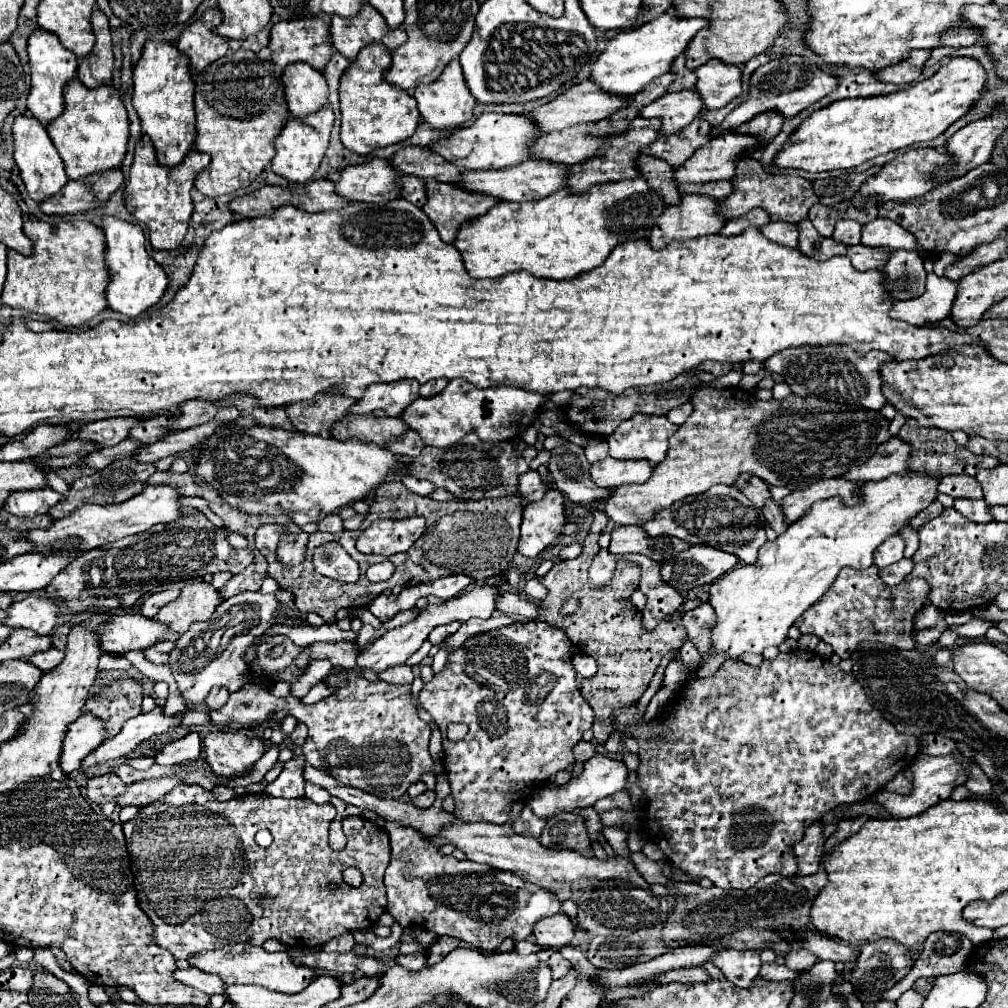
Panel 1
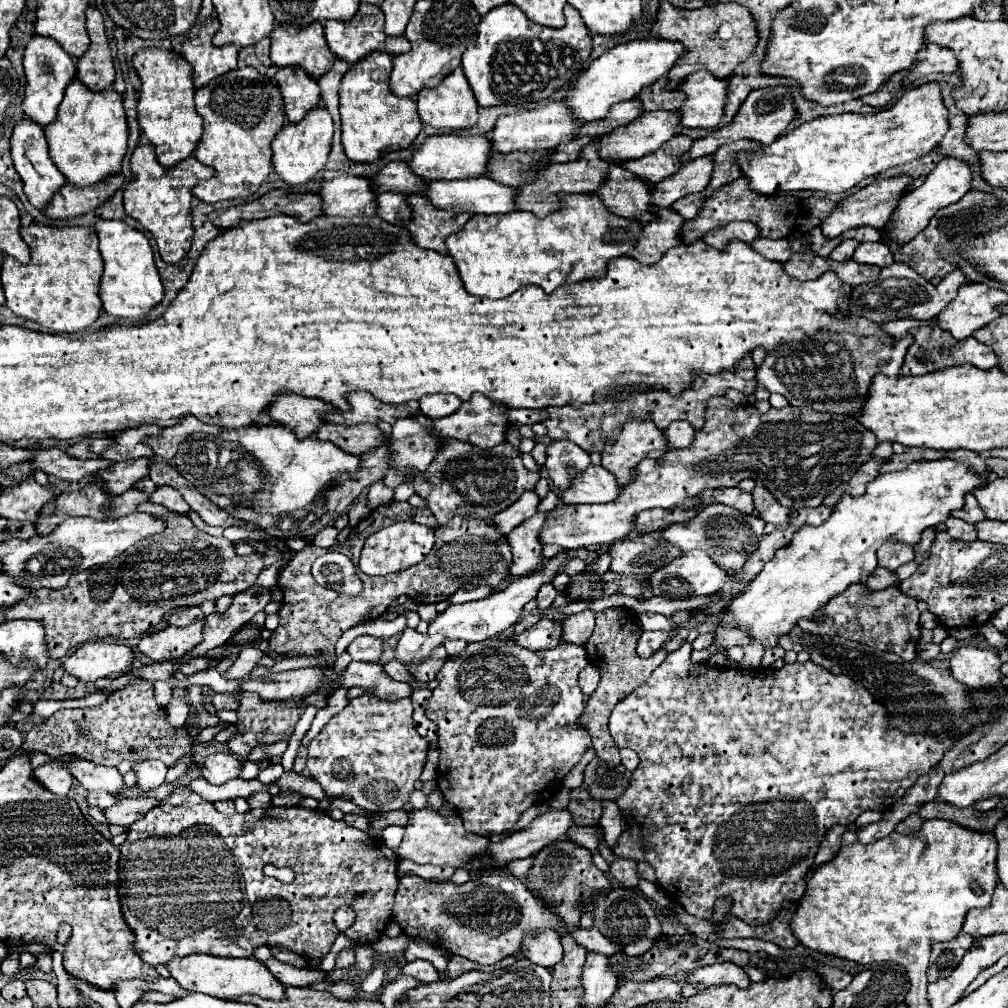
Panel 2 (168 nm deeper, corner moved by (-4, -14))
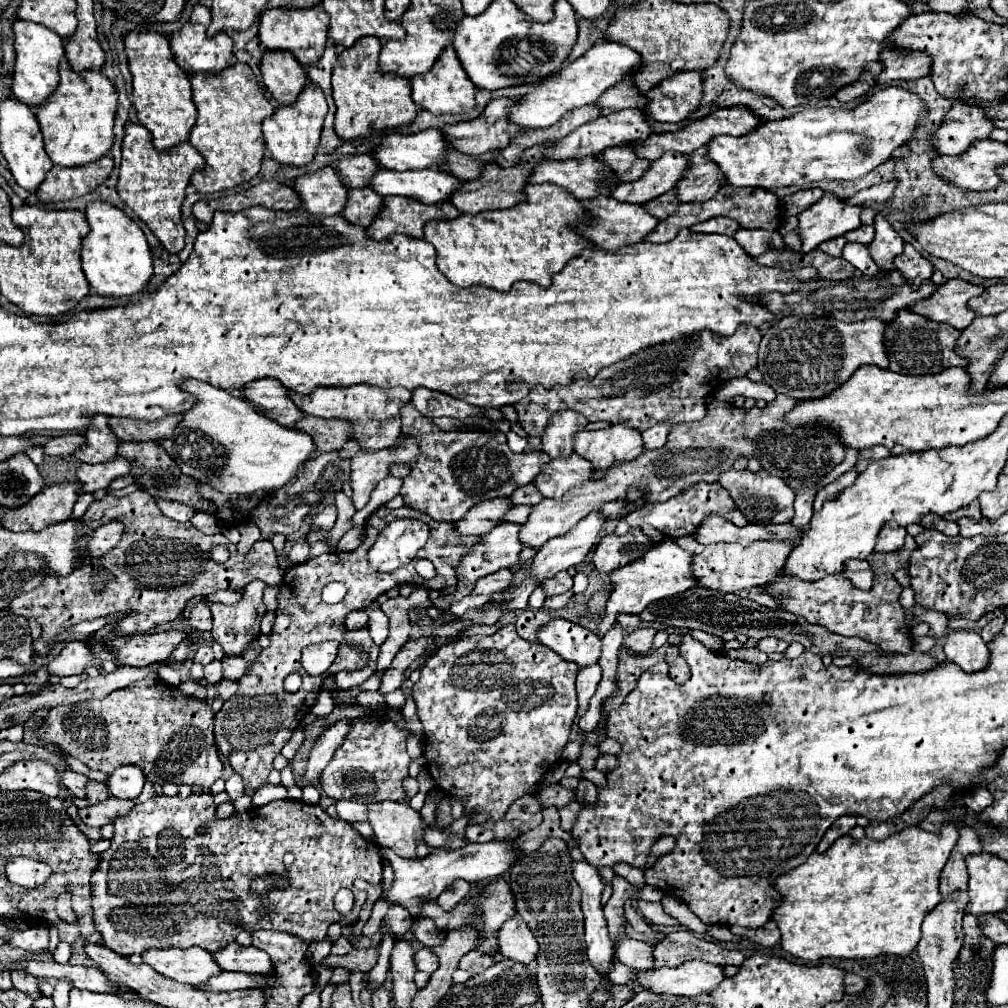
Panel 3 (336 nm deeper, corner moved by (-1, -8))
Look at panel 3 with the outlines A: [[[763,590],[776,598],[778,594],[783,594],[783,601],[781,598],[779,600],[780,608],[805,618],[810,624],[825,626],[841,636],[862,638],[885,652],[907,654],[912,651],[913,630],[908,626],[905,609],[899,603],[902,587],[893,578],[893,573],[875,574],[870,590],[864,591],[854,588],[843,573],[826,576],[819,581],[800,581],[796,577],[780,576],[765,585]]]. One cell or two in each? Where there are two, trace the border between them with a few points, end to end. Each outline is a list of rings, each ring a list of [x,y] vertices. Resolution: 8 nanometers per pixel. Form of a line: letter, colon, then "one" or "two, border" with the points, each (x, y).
A: one

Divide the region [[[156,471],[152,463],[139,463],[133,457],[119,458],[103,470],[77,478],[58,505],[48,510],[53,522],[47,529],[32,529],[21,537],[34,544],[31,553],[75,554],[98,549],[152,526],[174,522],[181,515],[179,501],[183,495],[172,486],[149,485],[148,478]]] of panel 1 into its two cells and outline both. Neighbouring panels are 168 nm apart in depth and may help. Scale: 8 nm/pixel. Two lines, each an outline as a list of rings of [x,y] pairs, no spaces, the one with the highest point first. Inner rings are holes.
[[[133,457],[119,458],[111,462],[106,468],[103,468],[103,470],[97,470],[94,474],[82,476],[74,480],[72,484],[69,484],[69,491],[67,491],[66,495],[63,495],[61,502],[58,502],[58,505],[52,506],[47,514],[52,519],[58,520],[85,504],[118,505],[119,502],[126,502],[126,500],[140,494],[149,485],[148,478],[154,472],[157,471],[152,463],[135,462]]]
[[[148,485],[140,494],[133,496],[126,502],[118,505],[85,504],[67,514],[64,518],[55,520],[47,529],[32,529],[21,537],[34,544],[31,553],[49,554],[75,554],[86,553],[88,550],[98,549],[138,533],[145,532],[152,526],[174,522],[181,515],[179,501],[183,495],[172,486]]]

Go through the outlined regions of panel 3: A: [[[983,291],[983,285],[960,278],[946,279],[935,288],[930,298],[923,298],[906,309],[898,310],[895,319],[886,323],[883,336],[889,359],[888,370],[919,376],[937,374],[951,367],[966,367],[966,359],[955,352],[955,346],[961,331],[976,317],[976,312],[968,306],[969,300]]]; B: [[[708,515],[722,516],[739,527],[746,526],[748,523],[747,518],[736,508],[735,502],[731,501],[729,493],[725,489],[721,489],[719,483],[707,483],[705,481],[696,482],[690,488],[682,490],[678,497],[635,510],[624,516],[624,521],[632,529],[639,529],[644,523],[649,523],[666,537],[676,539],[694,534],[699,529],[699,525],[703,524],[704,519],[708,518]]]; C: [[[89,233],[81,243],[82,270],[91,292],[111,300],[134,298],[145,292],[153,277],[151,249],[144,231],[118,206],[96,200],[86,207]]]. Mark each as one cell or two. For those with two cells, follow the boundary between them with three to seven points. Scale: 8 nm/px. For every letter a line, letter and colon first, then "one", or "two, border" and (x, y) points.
A: two, border (906, 309), (935, 321), (948, 323), (960, 331)
B: one
C: one

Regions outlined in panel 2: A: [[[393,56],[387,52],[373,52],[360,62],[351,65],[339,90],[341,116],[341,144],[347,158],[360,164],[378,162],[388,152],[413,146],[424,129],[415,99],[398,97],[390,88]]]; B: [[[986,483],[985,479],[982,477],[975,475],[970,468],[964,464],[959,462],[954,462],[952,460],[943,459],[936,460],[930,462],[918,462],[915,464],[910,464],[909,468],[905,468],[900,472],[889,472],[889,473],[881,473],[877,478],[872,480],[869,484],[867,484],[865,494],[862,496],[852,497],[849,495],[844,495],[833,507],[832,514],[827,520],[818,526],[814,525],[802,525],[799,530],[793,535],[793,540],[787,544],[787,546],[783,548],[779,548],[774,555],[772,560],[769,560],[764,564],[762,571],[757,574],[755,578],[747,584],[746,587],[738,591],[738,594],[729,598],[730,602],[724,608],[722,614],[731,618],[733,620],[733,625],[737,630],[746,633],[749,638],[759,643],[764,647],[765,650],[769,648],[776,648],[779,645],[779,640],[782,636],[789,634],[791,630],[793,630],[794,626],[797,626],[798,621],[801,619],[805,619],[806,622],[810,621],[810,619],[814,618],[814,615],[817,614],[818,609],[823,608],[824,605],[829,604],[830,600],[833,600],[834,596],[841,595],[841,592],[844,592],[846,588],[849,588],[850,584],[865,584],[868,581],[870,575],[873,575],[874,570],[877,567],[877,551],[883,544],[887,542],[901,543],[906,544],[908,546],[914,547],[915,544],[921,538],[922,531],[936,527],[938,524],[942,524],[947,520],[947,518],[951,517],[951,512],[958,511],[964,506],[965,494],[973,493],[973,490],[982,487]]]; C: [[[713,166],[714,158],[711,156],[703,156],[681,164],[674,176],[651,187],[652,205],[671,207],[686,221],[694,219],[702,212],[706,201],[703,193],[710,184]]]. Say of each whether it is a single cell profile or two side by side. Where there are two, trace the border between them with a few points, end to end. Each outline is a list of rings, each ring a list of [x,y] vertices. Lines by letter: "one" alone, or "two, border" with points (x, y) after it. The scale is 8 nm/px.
A: one
B: one
C: two, border (702, 193), (695, 192), (684, 195), (671, 207)

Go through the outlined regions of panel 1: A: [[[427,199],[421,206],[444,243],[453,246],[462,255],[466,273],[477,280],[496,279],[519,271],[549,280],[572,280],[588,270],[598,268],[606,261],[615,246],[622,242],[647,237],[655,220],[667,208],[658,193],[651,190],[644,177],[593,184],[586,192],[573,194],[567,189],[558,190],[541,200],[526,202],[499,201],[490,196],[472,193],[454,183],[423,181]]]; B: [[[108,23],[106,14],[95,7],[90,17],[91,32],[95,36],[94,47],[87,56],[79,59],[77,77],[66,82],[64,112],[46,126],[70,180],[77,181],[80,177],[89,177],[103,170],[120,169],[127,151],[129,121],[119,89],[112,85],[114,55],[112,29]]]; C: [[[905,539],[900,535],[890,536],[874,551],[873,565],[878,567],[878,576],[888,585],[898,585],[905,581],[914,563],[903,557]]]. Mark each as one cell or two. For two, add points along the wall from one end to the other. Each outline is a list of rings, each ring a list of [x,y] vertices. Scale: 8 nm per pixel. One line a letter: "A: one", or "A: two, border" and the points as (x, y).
A: two, border (498, 200), (484, 213), (466, 219), (459, 226), (453, 243)
B: two, border (76, 77), (88, 87), (102, 83), (111, 84)
C: two, border (902, 556), (896, 562), (878, 569)

